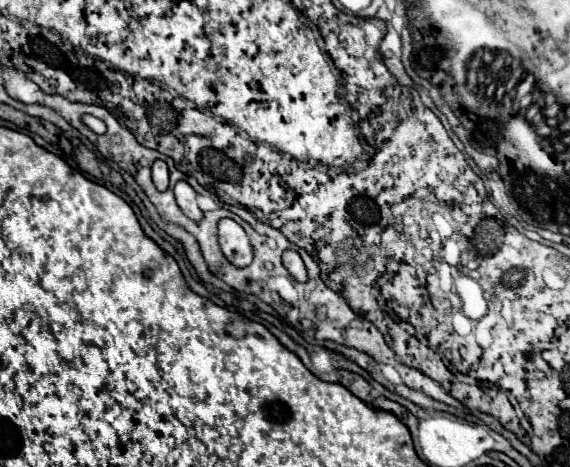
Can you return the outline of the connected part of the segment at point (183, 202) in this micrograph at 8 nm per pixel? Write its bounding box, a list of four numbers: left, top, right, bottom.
[174,182,204,220]

